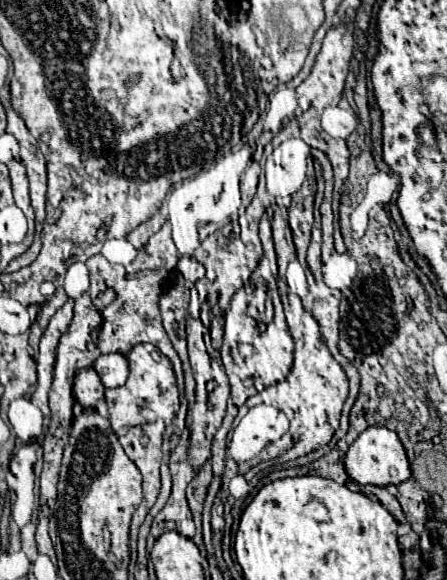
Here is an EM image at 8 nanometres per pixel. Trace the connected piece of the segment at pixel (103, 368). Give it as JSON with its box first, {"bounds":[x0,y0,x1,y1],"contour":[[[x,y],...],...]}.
{"bounds":[93,354,129,388],"contour":[[[103,354],[97,358],[93,368],[101,376],[105,388],[119,388],[125,384],[129,374],[129,364],[123,354]]]}

